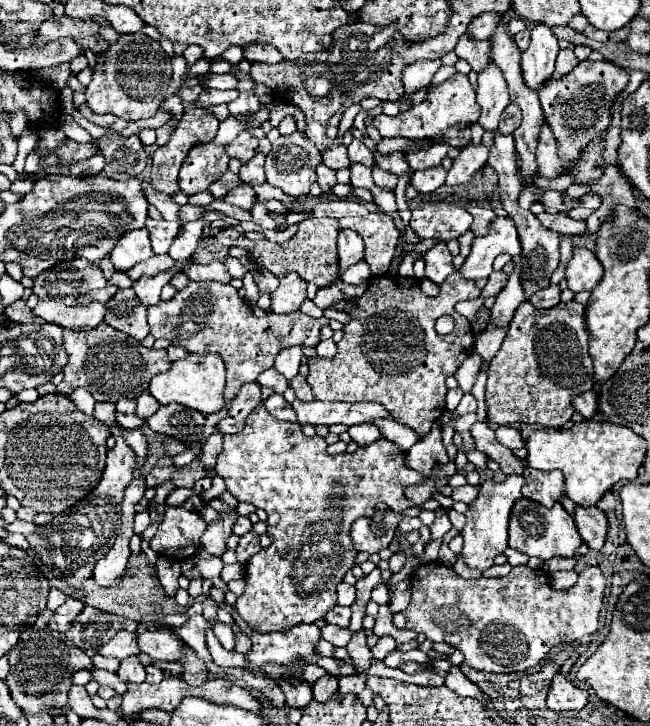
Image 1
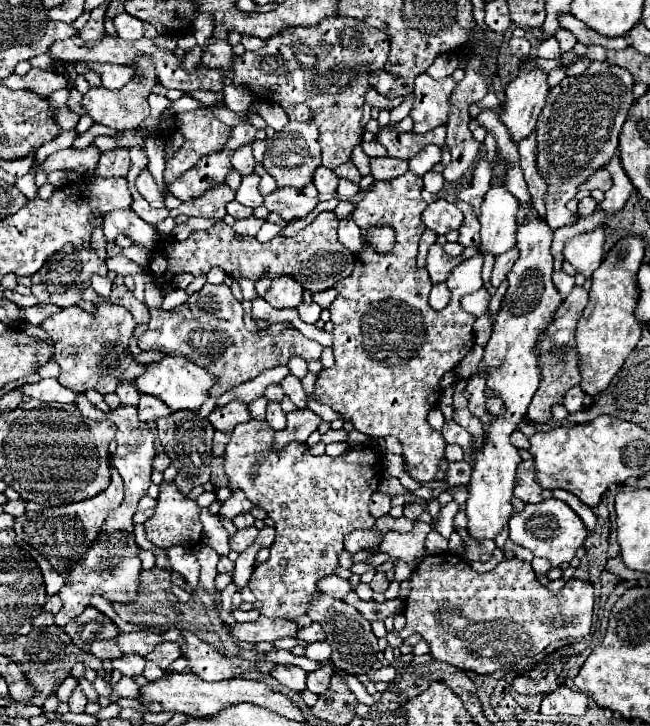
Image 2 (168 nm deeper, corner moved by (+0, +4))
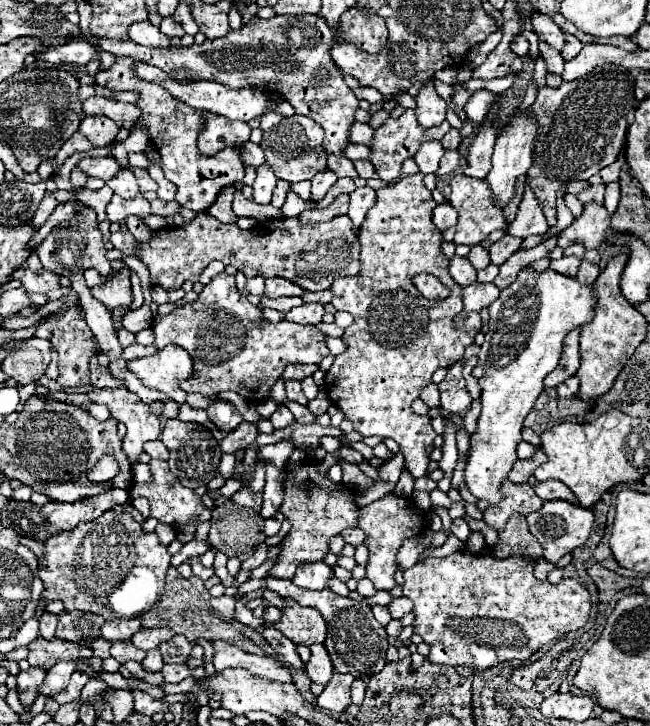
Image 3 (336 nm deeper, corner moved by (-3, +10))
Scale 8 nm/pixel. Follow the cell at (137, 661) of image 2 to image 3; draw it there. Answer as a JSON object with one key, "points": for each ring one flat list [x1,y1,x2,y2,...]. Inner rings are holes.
{"points":[[125,640,125,642,115,642,111,646,111,656,117,660,117,662,129,662,129,660,135,660,135,662,141,662,145,658,145,652,135,648,131,644,131,640]]}

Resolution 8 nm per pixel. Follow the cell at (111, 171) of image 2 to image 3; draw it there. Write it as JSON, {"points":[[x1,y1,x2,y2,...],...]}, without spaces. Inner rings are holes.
{"points":[[85,158,79,162,77,168,87,176,101,178,101,180,111,180,119,172,115,158]]}

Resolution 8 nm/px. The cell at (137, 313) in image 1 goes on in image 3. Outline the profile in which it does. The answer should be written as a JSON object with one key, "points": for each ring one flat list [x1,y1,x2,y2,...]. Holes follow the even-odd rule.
{"points":[[123,266,117,276,113,276,107,284,91,288,93,298,97,298,101,304,105,304,109,310,117,306,129,306,131,304,131,282,129,282,129,268]]}

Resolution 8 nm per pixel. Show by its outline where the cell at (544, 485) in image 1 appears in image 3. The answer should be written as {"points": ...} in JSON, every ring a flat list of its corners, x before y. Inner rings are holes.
{"points":[[537,448,535,456,527,458,527,460,517,460,509,472,509,480,511,482,527,482,527,478,533,474,535,468,539,468,545,462,545,452,541,448]]}

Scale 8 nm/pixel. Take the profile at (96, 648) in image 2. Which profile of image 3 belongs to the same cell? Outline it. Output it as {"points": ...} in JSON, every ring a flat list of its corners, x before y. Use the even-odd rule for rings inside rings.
{"points":[[109,620,101,628,101,636,109,642,115,642,117,638,129,640,137,630,141,630,141,620]]}

